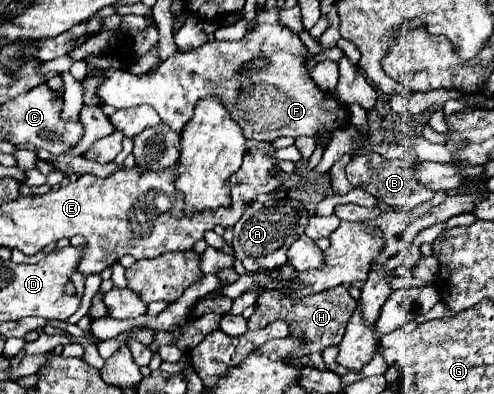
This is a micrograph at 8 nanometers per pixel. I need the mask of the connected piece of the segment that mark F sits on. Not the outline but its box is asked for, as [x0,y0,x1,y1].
[97,24,347,142]

